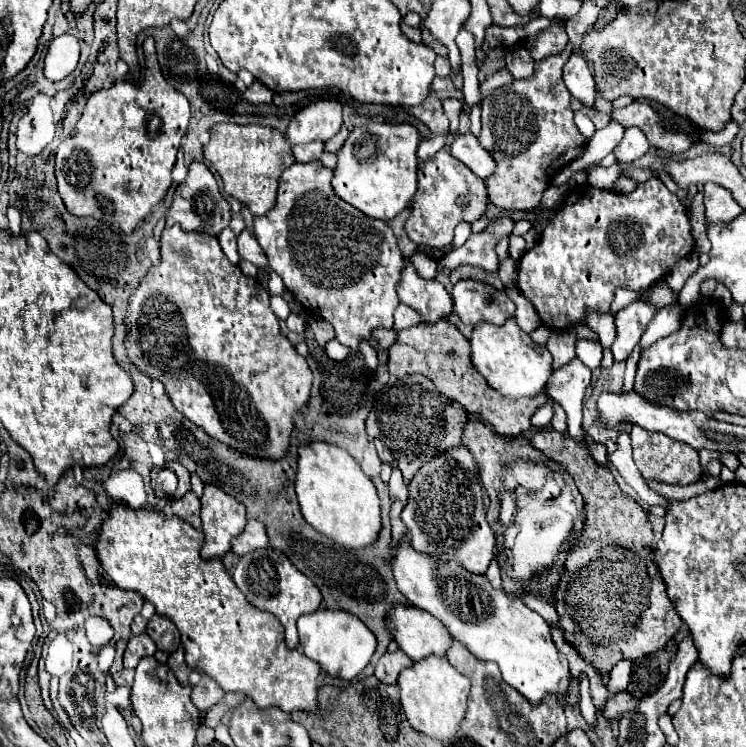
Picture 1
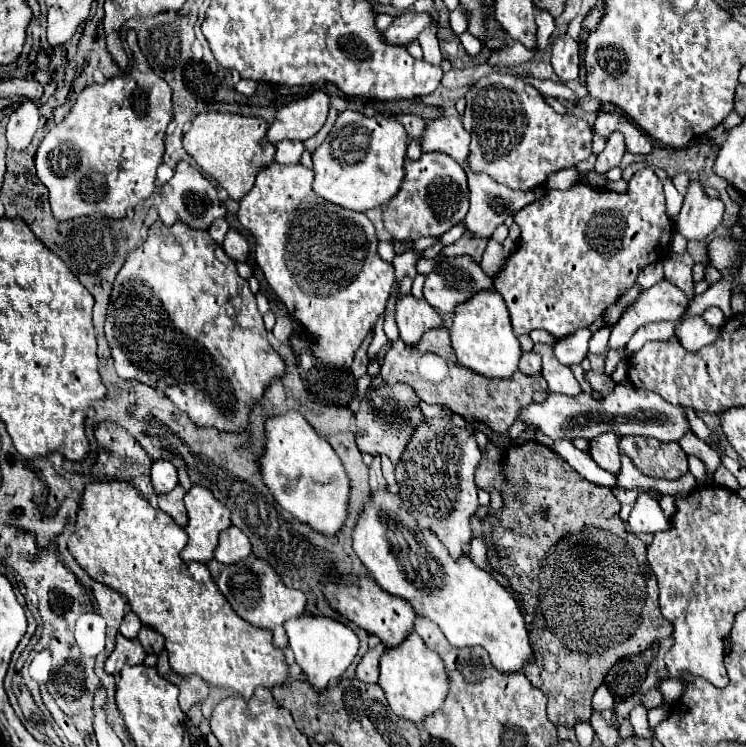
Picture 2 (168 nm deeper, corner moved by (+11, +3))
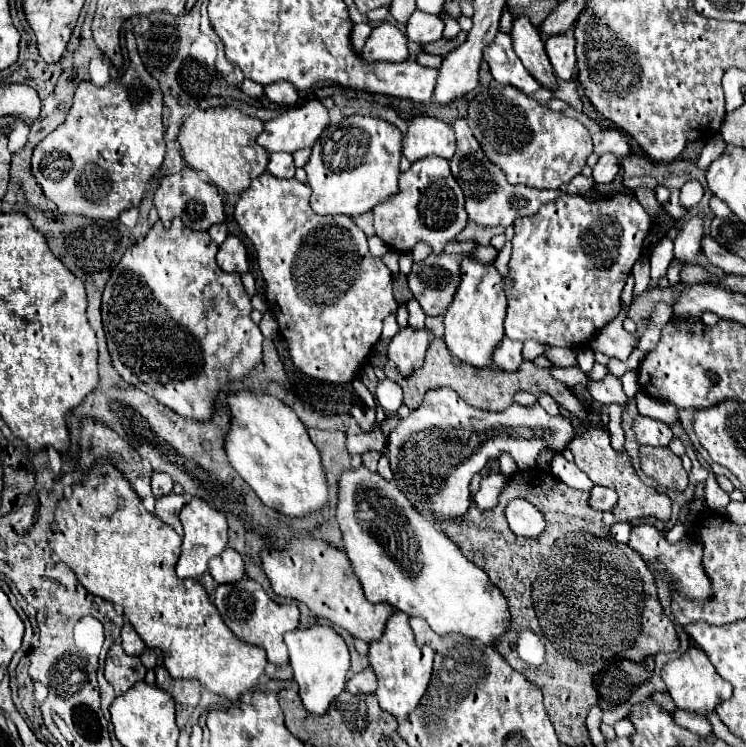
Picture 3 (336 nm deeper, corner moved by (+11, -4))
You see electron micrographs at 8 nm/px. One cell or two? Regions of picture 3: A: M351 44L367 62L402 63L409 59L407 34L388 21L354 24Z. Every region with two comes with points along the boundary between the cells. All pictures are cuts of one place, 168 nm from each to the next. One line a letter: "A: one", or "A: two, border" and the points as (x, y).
A: two, border (374, 25), (367, 38), (361, 51)

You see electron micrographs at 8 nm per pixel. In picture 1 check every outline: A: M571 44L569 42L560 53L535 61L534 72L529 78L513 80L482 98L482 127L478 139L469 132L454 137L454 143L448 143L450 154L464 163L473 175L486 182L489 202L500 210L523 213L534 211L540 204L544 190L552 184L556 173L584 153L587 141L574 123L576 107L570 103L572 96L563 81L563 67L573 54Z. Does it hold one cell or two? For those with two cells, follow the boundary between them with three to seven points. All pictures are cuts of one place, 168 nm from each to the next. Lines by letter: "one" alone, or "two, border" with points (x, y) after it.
A: two, border (479, 138), (479, 142), (491, 155), (496, 166), (491, 176), (484, 181)

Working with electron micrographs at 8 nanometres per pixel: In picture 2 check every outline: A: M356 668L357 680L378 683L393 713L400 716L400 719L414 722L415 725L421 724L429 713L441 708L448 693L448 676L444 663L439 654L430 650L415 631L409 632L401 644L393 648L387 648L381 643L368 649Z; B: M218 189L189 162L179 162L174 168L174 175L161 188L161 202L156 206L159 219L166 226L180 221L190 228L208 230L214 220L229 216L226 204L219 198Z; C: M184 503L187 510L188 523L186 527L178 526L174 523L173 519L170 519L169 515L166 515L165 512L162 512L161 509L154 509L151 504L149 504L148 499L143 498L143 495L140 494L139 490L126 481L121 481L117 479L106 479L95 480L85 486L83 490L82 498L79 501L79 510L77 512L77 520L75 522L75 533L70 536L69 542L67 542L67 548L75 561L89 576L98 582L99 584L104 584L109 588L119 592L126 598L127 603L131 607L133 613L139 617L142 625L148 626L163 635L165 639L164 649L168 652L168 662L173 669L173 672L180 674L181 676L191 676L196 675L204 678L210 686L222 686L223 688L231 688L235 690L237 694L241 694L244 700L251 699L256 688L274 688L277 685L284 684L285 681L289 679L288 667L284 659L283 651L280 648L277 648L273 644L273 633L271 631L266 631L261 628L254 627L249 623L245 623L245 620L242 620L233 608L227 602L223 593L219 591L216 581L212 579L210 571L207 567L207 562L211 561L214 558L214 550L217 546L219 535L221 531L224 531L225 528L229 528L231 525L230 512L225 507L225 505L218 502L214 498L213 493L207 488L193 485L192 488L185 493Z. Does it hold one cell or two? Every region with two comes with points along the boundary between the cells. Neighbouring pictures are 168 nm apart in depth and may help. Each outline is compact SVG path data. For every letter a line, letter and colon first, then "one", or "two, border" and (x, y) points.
A: two, border (385, 646), (378, 661), (378, 682)
B: one
C: two, border (184, 527), (187, 540), (179, 554), (180, 557), (185, 561), (205, 564)

